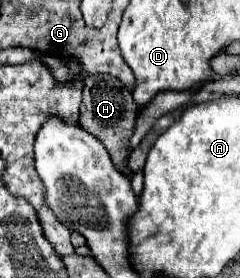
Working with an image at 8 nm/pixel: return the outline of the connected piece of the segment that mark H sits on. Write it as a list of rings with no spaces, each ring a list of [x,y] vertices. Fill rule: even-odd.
[[[112,75],[84,77],[84,99],[82,99],[82,107],[80,107],[80,125],[88,133],[92,133],[98,141],[104,143],[104,147],[108,149],[108,153],[112,157],[112,163],[128,179],[132,177],[132,171],[128,167],[128,157],[132,153],[130,137],[134,133],[136,115],[138,115],[138,105],[132,97],[132,91],[126,89],[116,77],[112,77]]]

